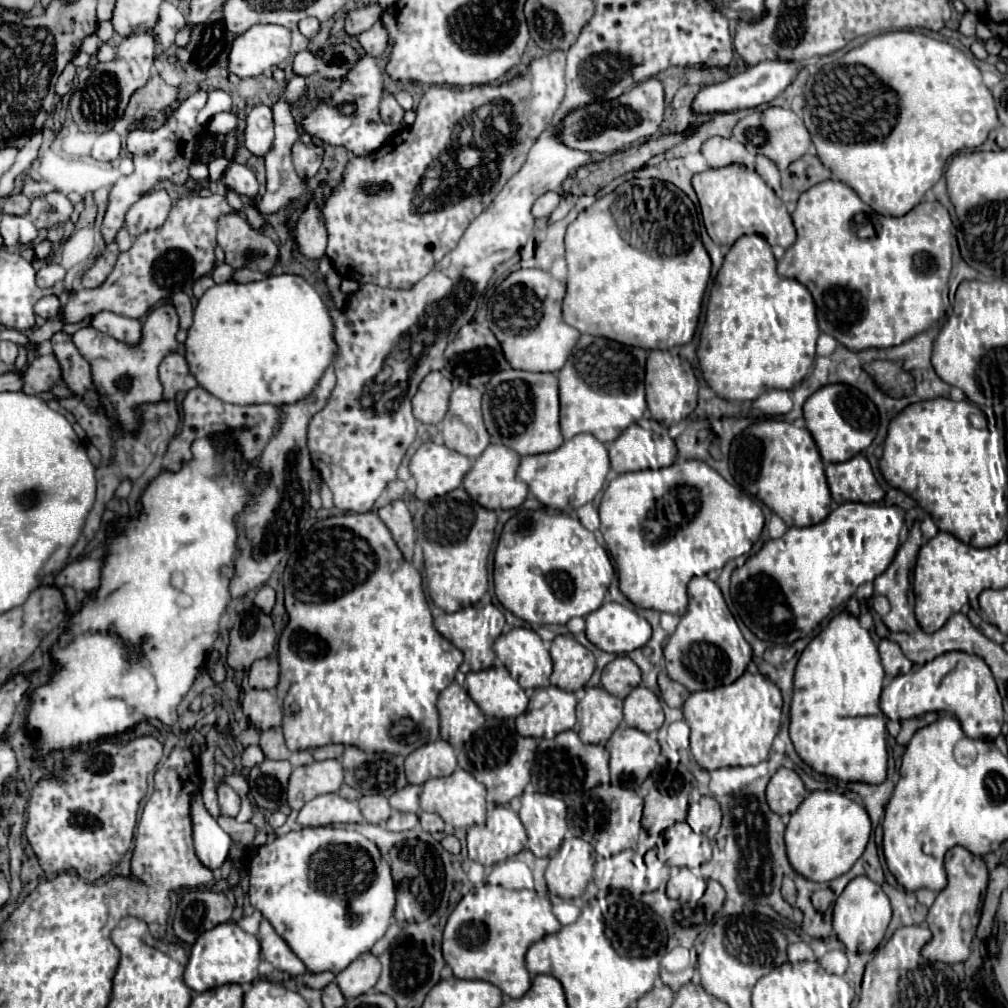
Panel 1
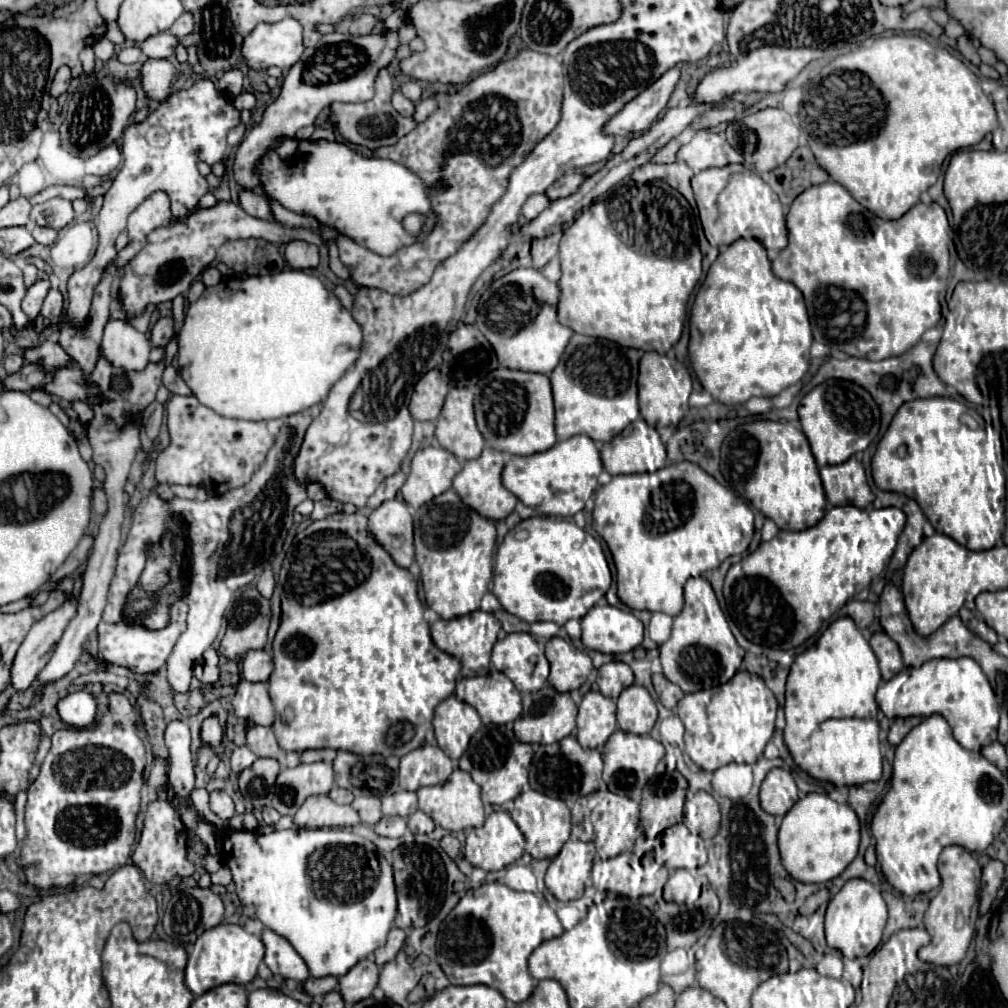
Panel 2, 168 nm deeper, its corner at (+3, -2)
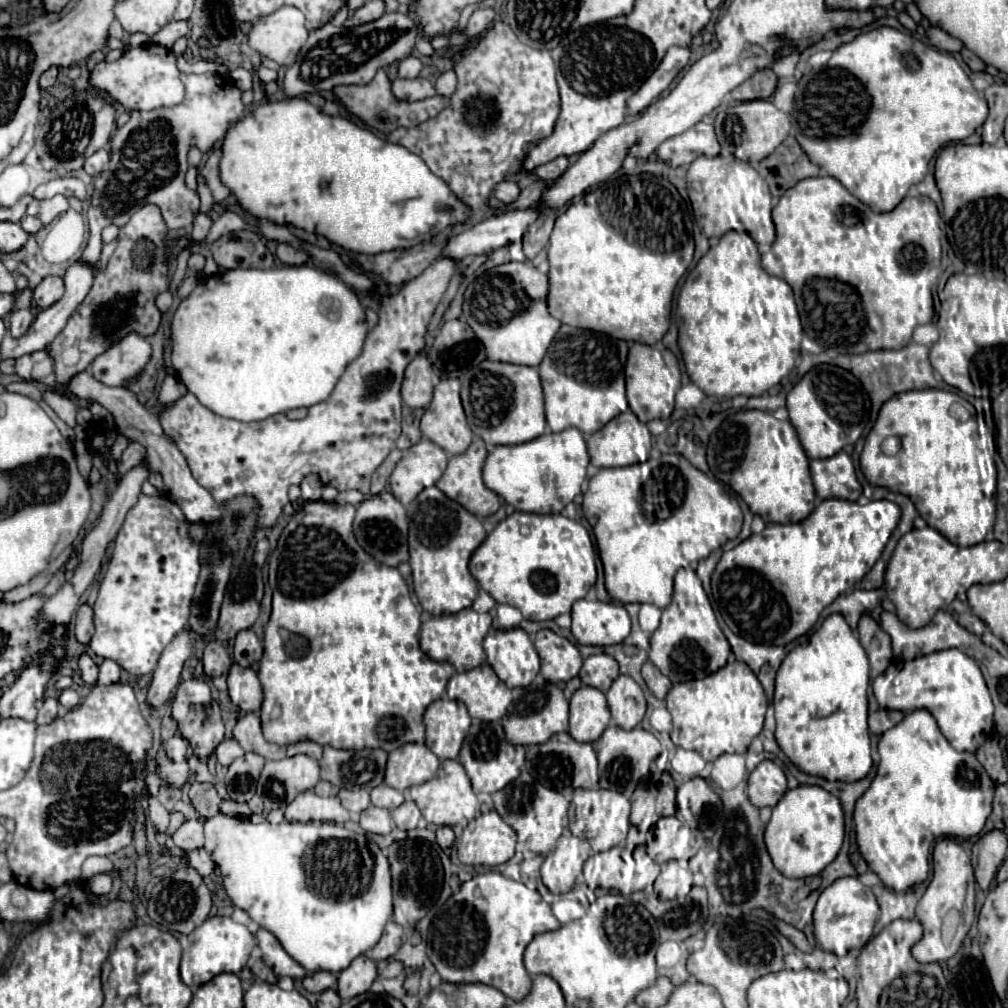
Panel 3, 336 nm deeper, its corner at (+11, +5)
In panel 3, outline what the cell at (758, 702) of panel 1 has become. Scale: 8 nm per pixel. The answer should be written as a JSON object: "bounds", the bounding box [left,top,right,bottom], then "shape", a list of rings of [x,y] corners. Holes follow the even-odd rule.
{"bounds":[667,661,767,761],"shape":[[[733,661],[699,681],[673,685],[667,693],[667,709],[677,729],[677,745],[701,753],[705,761],[715,761],[721,753],[745,753],[761,733],[767,711],[765,691],[747,663]]]}

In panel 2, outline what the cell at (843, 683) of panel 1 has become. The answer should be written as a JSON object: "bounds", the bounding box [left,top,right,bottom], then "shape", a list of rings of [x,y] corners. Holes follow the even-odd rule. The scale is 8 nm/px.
{"bounds":[783,616,881,786],"shape":[[[849,616],[829,624],[817,640],[817,650],[805,650],[795,658],[787,678],[783,734],[801,770],[835,786],[859,786],[881,778],[881,729],[875,701],[881,680],[875,652]]]}

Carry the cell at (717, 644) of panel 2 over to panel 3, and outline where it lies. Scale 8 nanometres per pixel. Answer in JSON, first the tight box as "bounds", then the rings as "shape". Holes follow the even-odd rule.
{"bounds":[651,567,731,683],"shape":[[[691,567],[679,569],[675,575],[673,601],[663,609],[661,625],[651,637],[651,663],[673,683],[683,683],[691,679],[703,679],[719,671],[727,663],[729,653],[731,647],[727,643],[727,637],[719,629],[717,617],[697,573]]]}

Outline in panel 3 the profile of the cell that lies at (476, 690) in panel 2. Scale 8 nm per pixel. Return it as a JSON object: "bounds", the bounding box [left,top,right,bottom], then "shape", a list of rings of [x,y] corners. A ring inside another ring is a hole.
{"bounds":[446,663,511,721],"shape":[[[487,663],[455,674],[446,691],[450,699],[463,701],[471,717],[481,721],[499,721],[511,705],[511,689],[499,681]]]}

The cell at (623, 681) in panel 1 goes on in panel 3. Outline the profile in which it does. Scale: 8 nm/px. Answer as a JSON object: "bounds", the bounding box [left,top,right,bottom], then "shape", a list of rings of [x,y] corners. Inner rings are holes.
{"bounds":[579,653,619,693],"shape":[[[605,653],[591,655],[585,659],[579,677],[585,685],[591,685],[605,693],[611,687],[611,683],[619,677],[619,663]]]}

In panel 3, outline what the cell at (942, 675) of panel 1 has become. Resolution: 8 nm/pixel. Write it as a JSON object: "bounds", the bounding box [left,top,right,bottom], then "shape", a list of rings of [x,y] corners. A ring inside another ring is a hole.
{"bounds":[872,649,993,753],"shape":[[[959,649],[937,651],[931,655],[904,661],[903,665],[901,665],[901,661],[892,662],[885,672],[875,678],[872,688],[881,709],[897,710],[903,713],[911,713],[915,709],[927,709],[939,723],[939,729],[947,737],[947,741],[951,741],[951,745],[959,751],[975,753],[989,739],[989,735],[993,731],[993,703],[991,703],[991,695],[987,691],[983,673],[981,673],[979,665],[975,661],[971,661],[971,657],[967,657]]]}

